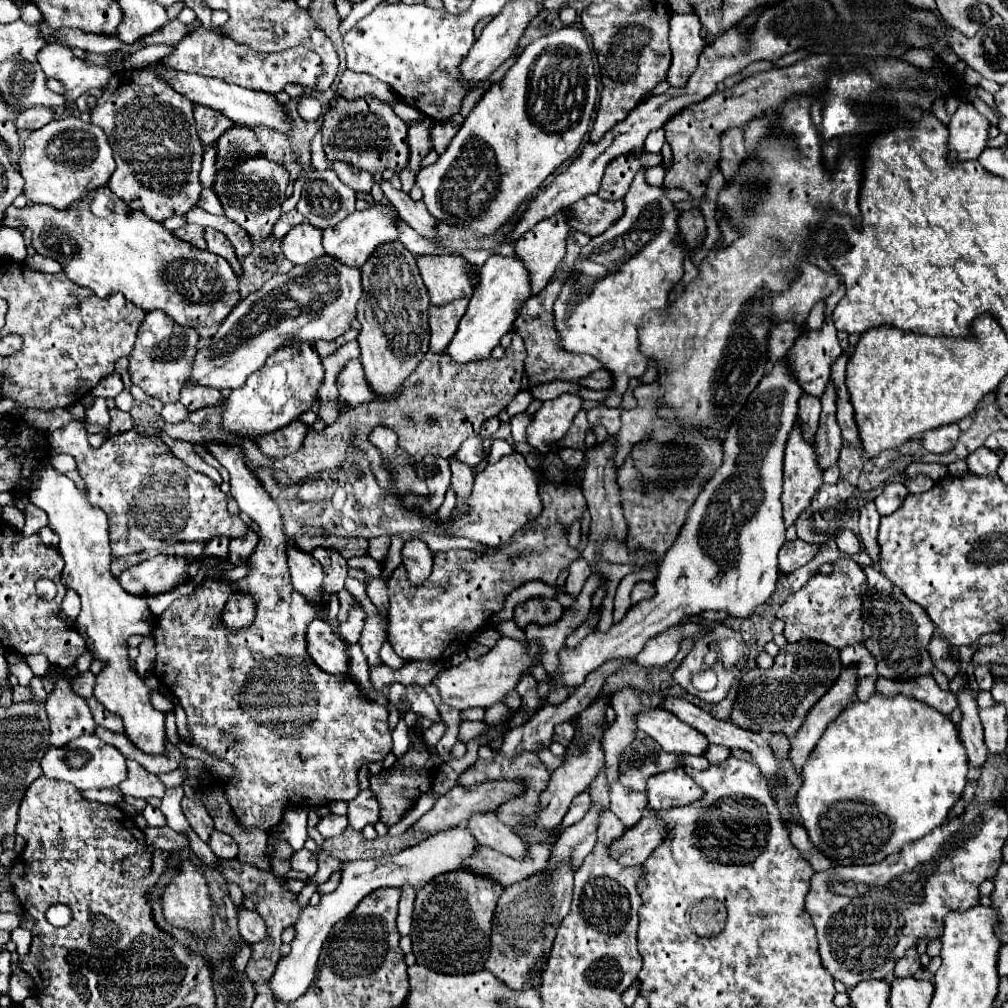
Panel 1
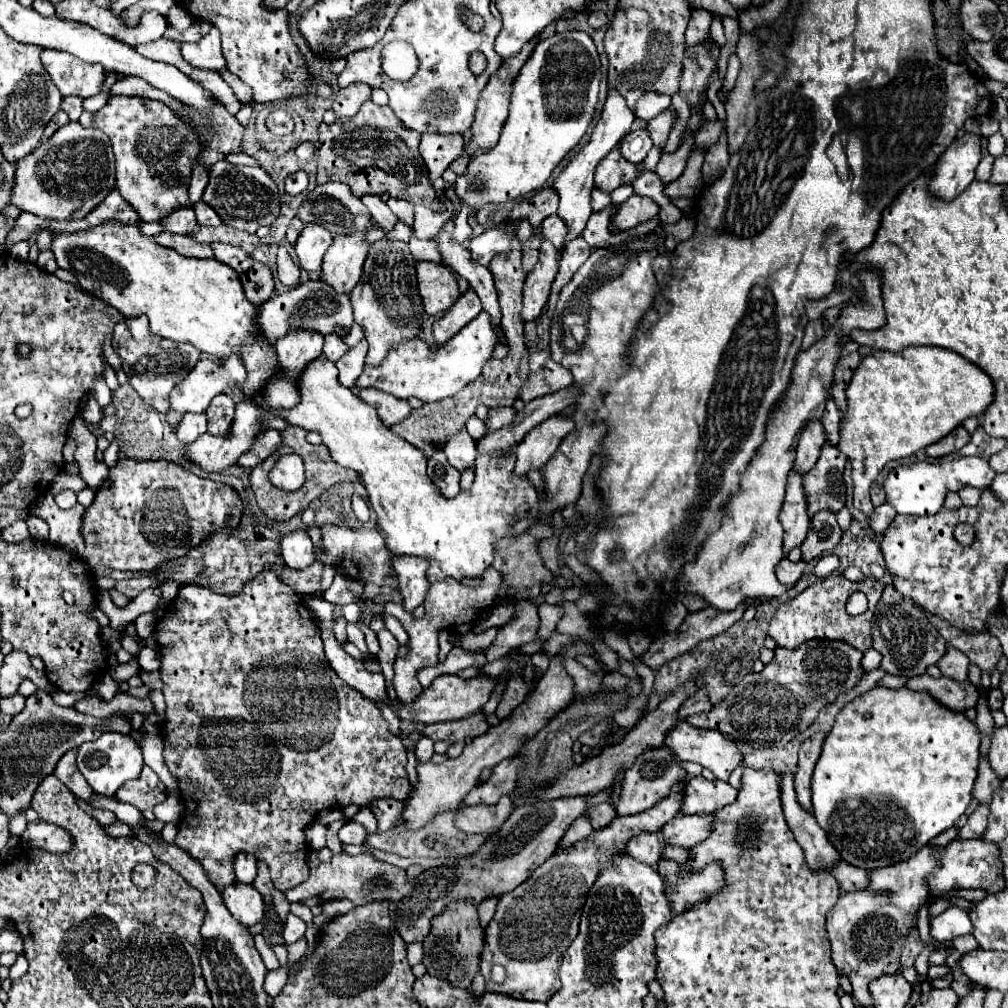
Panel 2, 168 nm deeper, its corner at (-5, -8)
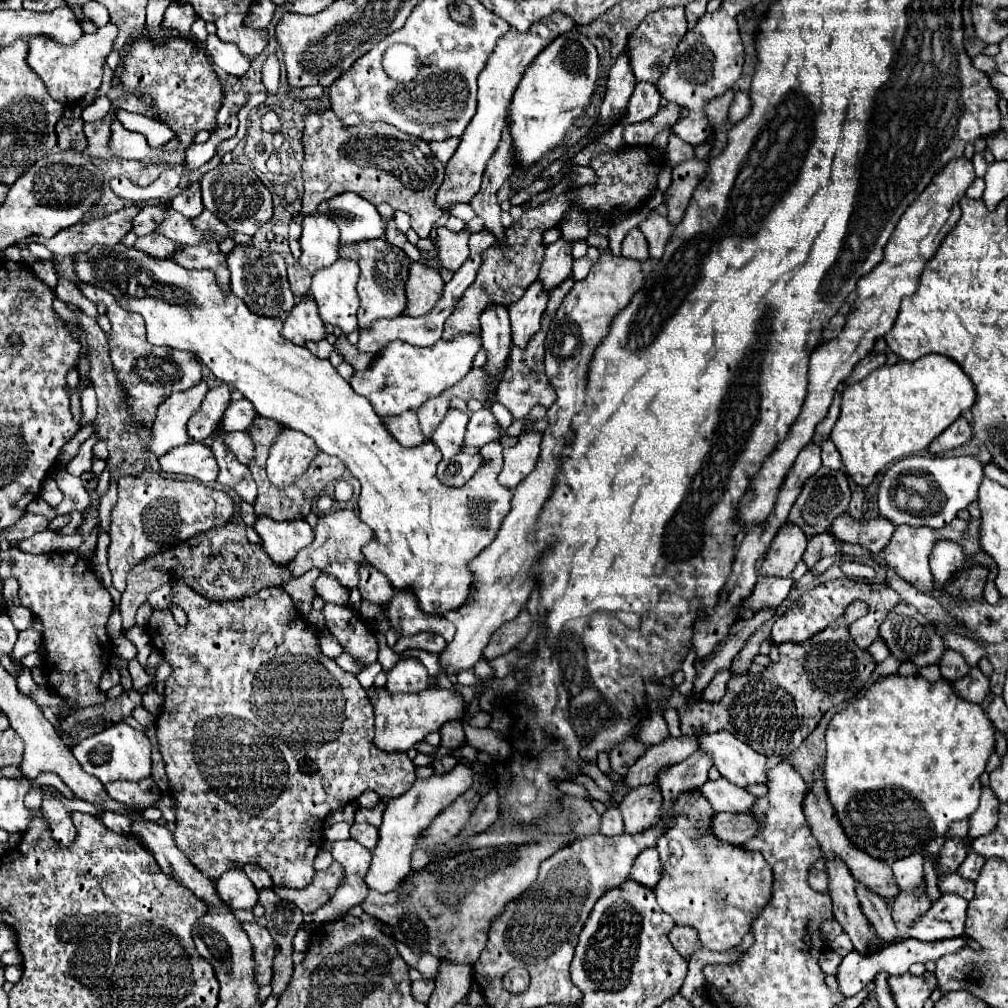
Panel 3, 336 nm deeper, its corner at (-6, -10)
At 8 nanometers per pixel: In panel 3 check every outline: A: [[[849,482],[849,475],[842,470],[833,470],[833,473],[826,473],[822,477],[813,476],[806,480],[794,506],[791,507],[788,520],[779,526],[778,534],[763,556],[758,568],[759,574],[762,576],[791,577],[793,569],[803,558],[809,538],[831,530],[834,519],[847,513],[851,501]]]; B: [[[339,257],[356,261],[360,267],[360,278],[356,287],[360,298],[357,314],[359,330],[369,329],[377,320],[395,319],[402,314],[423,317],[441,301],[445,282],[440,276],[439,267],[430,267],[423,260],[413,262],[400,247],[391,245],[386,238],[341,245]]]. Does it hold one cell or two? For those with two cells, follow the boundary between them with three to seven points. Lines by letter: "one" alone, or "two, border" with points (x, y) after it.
A: two, border (787, 521), (790, 520), (797, 524), (808, 538)
B: two, border (412, 261), (409, 264), (407, 281), (405, 283), (406, 305), (403, 313)

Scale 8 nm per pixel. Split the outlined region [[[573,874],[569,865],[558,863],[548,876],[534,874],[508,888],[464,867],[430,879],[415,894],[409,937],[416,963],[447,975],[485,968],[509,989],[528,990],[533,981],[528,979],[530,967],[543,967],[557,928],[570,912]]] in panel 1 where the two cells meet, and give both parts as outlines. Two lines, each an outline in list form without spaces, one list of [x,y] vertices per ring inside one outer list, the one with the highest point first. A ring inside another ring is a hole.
[[[558,863],[557,868],[548,876],[534,874],[532,877],[520,880],[505,888],[504,894],[498,900],[496,911],[492,918],[491,948],[485,969],[493,973],[500,982],[505,983],[509,989],[525,991],[531,988],[533,979],[528,979],[528,971],[534,965],[537,970],[543,967],[546,957],[552,950],[557,928],[561,920],[570,912],[573,899],[574,872],[569,865]]]
[[[461,867],[430,879],[416,890],[409,936],[416,963],[447,975],[484,969],[490,955],[492,918],[505,891],[501,883]]]

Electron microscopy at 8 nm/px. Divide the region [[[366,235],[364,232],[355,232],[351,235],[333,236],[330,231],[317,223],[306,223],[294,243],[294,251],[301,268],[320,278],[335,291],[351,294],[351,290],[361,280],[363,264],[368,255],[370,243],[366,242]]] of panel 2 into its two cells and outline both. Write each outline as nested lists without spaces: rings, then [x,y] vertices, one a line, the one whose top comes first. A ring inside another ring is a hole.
[[[317,223],[304,224],[304,229],[294,243],[294,251],[301,268],[312,276],[320,274],[323,257],[333,241],[333,234],[325,227]]]
[[[355,232],[351,235],[334,236],[333,244],[330,245],[323,257],[321,272],[316,276],[335,291],[351,294],[351,290],[361,280],[363,264],[368,255],[370,243],[366,242],[366,235],[364,232]]]

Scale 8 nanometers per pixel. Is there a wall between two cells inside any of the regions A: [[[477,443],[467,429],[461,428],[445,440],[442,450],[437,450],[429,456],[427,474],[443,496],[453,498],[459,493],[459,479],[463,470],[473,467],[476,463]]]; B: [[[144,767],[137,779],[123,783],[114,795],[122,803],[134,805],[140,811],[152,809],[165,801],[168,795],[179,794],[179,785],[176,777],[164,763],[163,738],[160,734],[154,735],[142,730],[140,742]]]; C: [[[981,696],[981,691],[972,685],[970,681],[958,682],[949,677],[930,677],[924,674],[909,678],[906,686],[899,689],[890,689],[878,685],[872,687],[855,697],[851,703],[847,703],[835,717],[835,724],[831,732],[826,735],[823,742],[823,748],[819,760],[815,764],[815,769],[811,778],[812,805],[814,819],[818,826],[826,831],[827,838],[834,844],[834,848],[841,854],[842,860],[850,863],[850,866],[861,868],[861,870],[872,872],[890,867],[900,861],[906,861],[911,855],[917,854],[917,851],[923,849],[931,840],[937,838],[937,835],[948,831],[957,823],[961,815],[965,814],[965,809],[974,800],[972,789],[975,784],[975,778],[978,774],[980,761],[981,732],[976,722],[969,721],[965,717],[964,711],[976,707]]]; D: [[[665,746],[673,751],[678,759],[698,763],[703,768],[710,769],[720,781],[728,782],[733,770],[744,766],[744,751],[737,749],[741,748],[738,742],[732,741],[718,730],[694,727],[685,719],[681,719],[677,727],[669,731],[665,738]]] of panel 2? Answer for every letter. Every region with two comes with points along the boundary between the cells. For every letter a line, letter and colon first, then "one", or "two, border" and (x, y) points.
A: two, border (442, 450), (445, 457), (461, 472)
B: two, border (144, 766), (148, 766), (156, 774), (167, 793)
C: two, border (905, 686), (927, 691), (942, 704), (963, 712)
D: one

